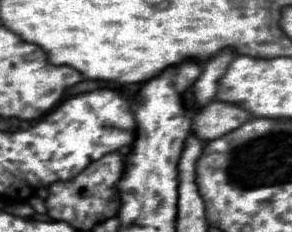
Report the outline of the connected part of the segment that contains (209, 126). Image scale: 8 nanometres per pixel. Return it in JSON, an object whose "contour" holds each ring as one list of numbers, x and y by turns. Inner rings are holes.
{"contour":[[212,100,204,108,200,108,192,118,192,134,196,134,200,140,208,142,212,138,220,138,236,126,242,126,248,118,252,118,244,108,232,106,226,102]]}

